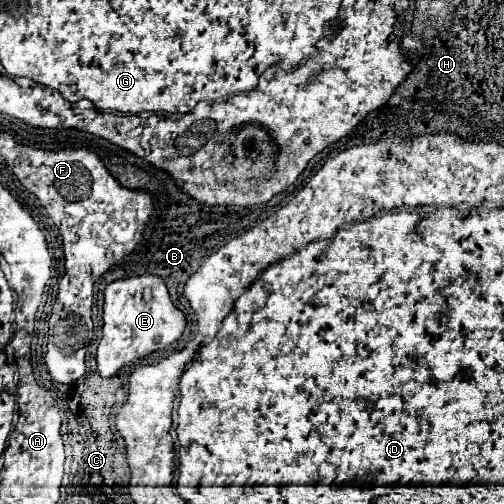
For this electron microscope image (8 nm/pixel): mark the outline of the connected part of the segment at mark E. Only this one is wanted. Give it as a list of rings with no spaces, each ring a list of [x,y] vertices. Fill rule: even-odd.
[[[131,276],[105,288],[103,338],[97,348],[97,370],[103,378],[115,376],[125,364],[143,358],[175,342],[185,330],[183,312],[171,302],[169,290],[159,276]]]

